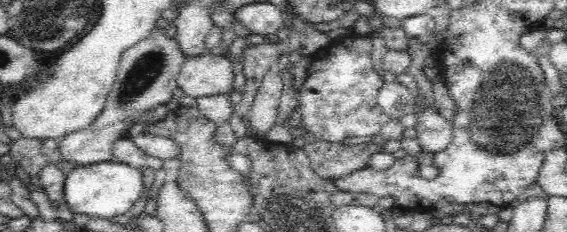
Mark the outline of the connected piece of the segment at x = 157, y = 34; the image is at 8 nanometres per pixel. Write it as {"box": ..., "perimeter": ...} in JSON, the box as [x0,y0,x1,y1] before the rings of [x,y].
{"box":[58,27,187,166],"perimeter":[[[155,27],[147,38],[125,50],[121,56],[115,82],[100,115],[86,129],[59,139],[58,148],[62,160],[79,166],[113,162],[113,144],[116,140],[127,137],[133,122],[139,120],[143,114],[151,112],[153,108],[174,99],[173,92],[179,89],[176,80],[187,56],[181,52],[176,38],[169,38],[164,32],[164,29]]]}

